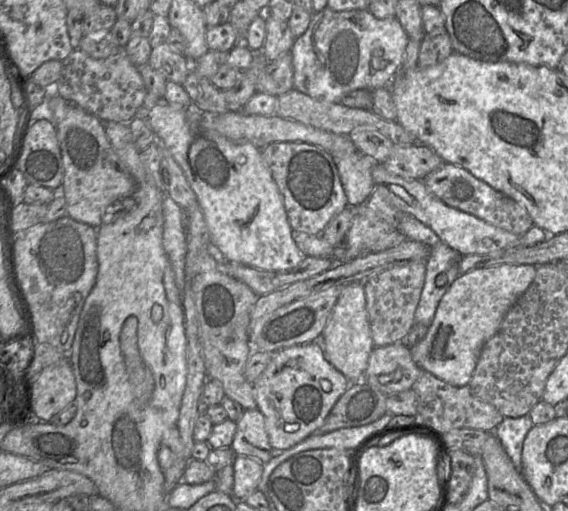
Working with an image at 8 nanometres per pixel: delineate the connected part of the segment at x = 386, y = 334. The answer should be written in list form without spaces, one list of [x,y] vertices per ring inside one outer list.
[[[427,260],[412,261],[395,266],[372,276],[362,283],[375,347],[400,342],[413,326],[415,311],[424,286],[426,262]]]

